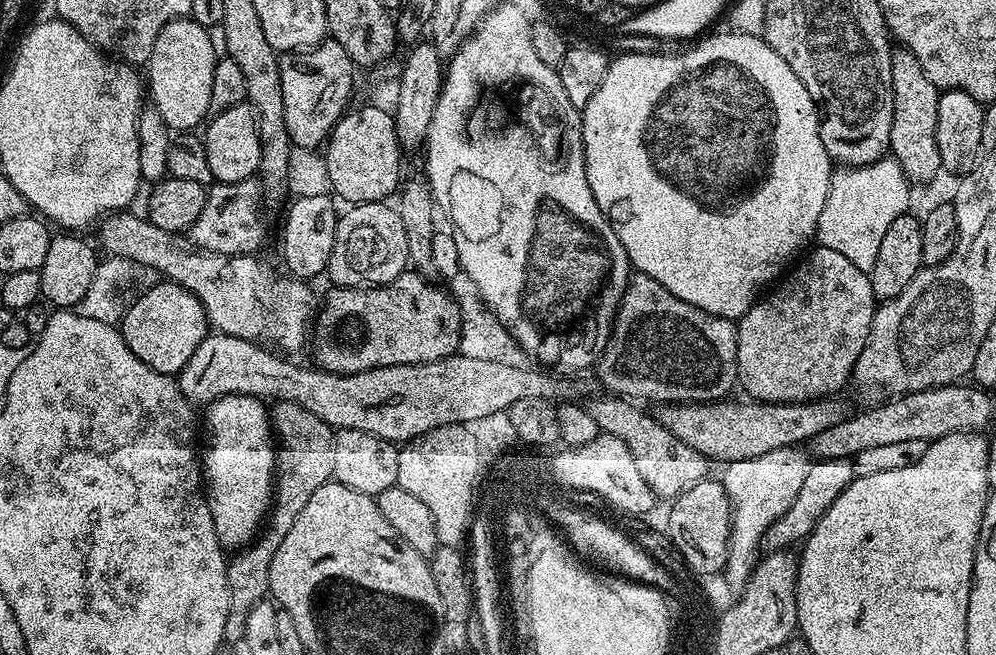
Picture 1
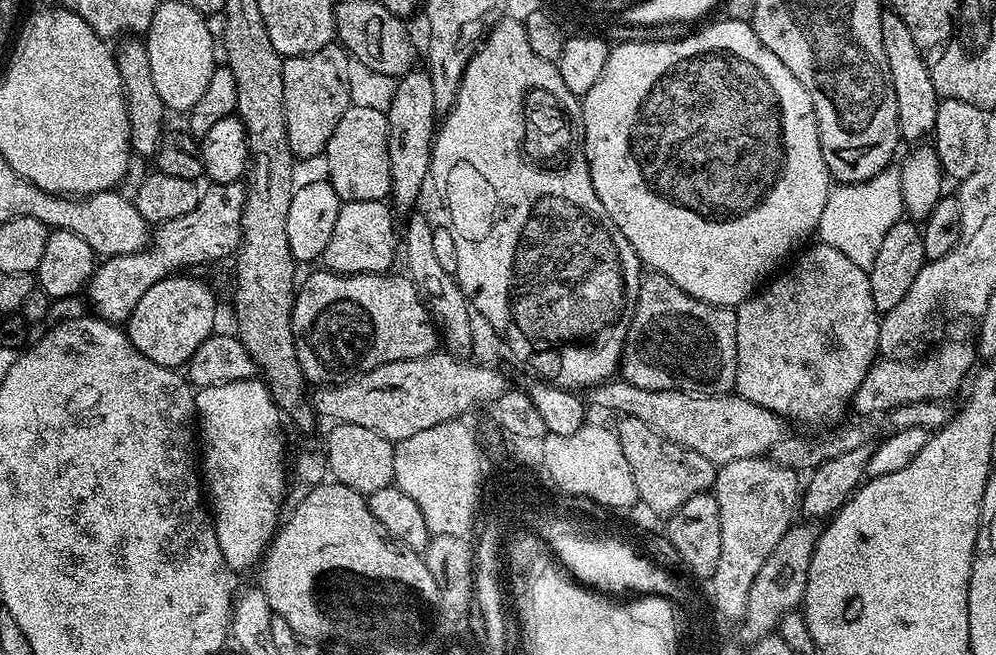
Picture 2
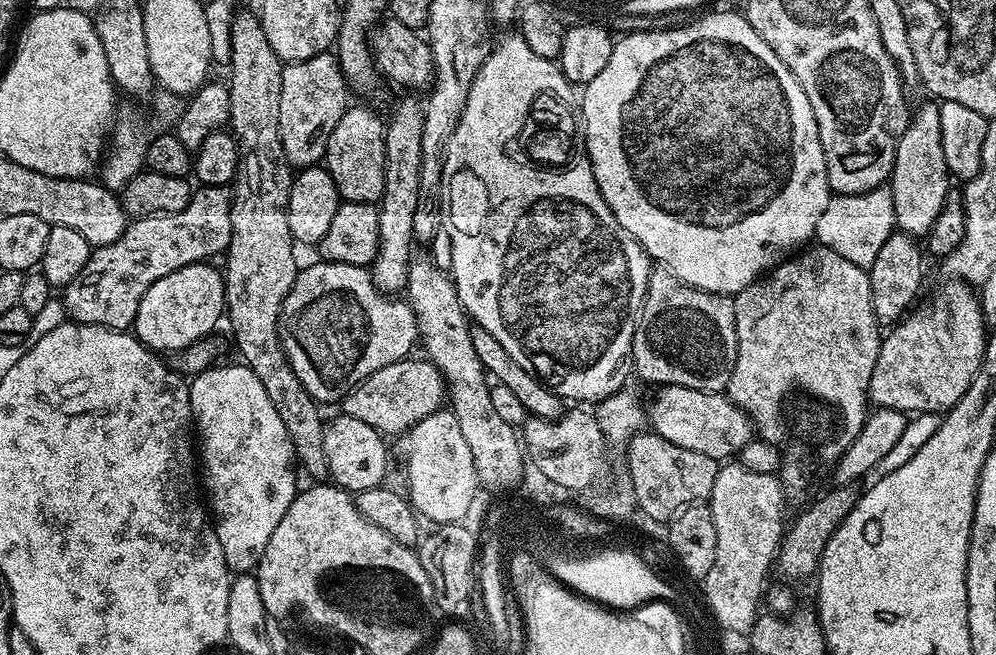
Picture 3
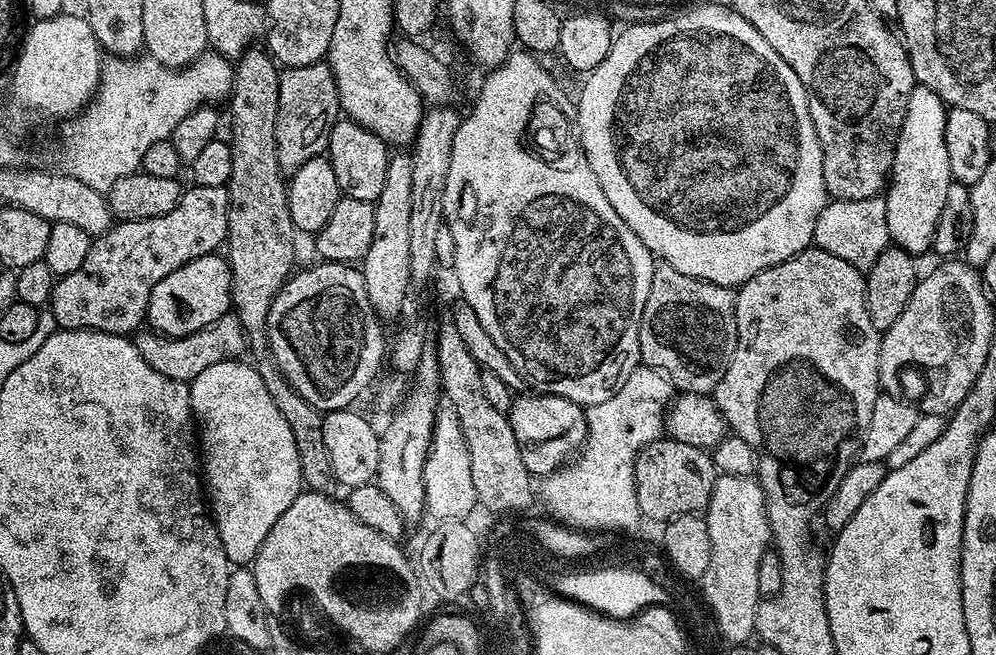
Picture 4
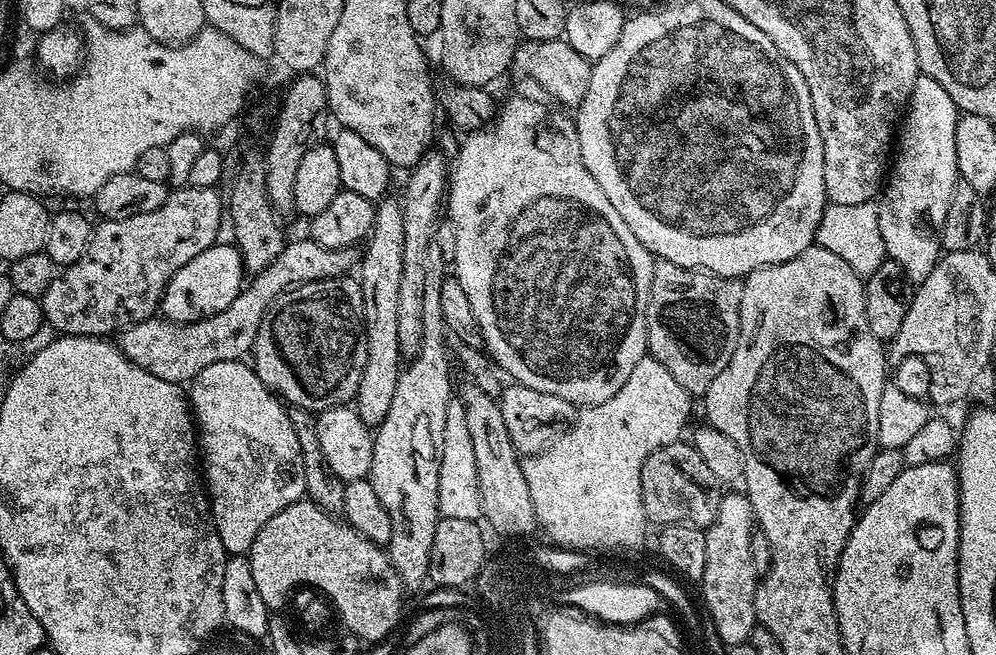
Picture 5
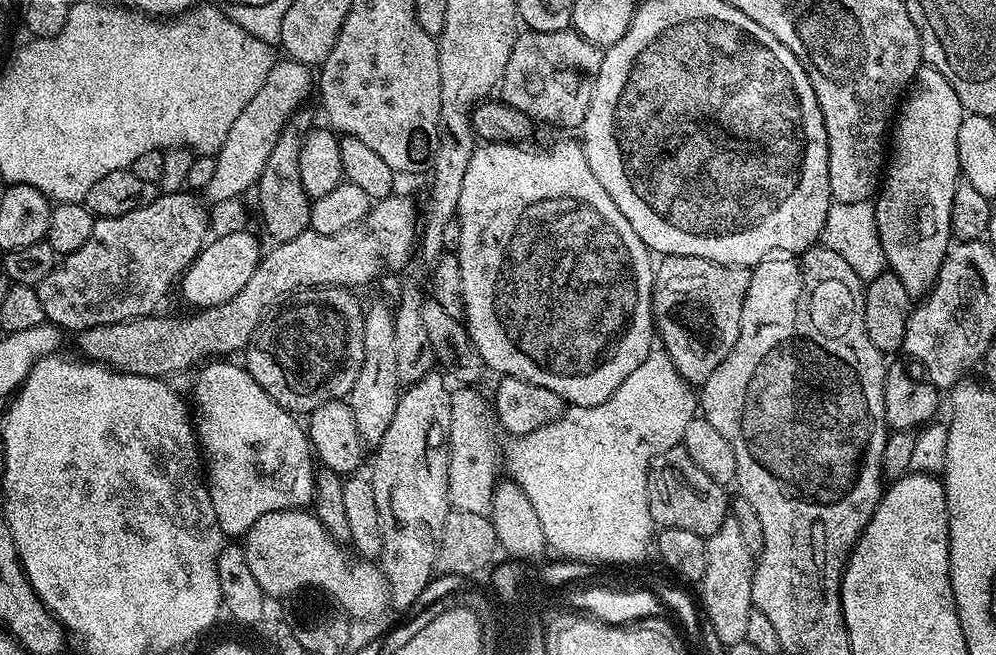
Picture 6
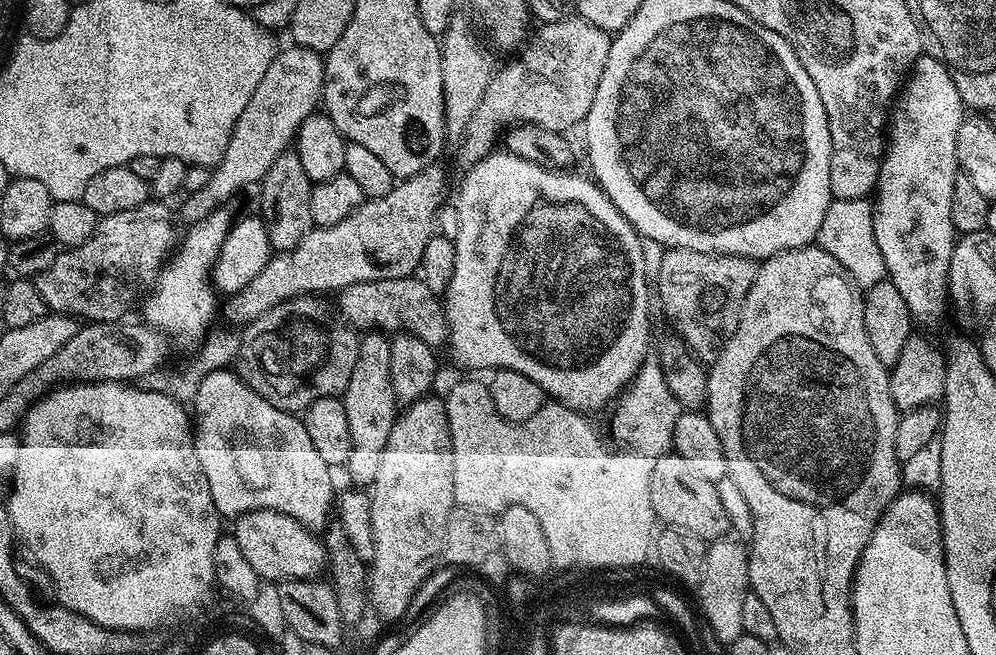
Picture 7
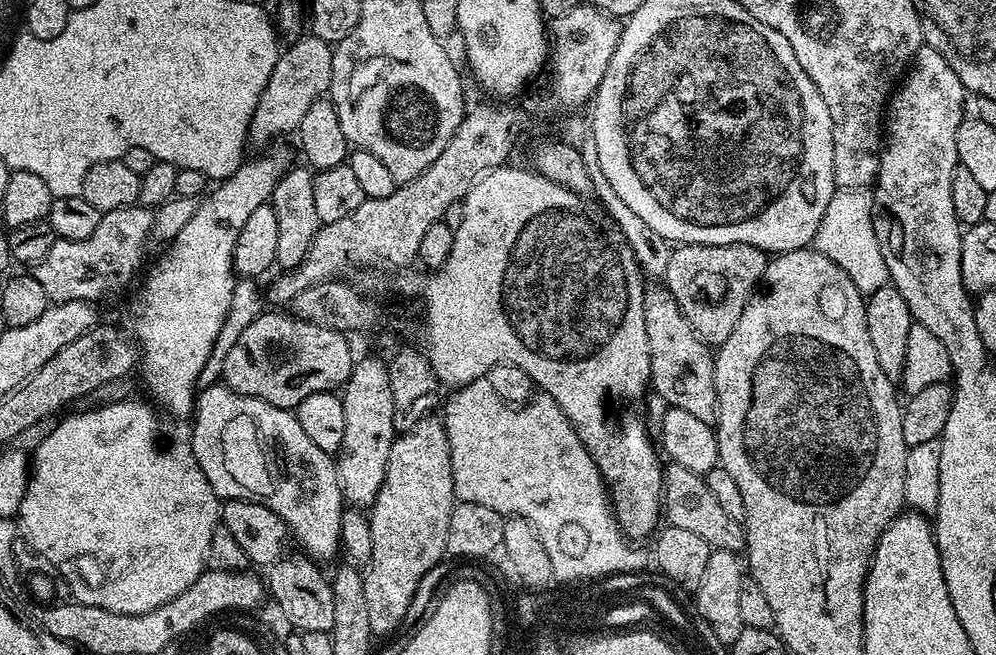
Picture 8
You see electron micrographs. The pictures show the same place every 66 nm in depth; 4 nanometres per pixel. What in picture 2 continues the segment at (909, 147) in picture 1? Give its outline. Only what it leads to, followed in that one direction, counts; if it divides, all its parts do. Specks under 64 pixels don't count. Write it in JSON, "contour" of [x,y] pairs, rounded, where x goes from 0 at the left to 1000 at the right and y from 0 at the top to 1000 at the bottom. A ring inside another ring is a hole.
{"contour":[[[888,15],[884,20],[886,34],[886,76],[890,76],[890,101],[894,101],[894,125],[898,125],[898,150],[902,150],[902,192],[904,206],[909,215],[924,217],[927,208],[935,209],[940,200],[940,169],[944,153],[938,137],[938,125],[934,125],[934,107],[930,107],[930,95],[922,76],[922,64],[918,64],[918,52],[901,18]]]}

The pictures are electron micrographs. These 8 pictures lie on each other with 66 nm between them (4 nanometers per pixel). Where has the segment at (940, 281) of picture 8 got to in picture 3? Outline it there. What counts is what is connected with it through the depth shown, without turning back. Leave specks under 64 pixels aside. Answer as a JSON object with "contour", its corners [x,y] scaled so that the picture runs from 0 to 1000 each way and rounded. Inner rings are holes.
{"contour":[[[932,156],[913,182],[912,197],[902,217],[898,253],[894,270],[894,285],[898,302],[900,348],[913,360],[931,362],[942,321],[954,285],[954,264],[950,241],[946,235],[946,192],[944,191],[944,159]]]}

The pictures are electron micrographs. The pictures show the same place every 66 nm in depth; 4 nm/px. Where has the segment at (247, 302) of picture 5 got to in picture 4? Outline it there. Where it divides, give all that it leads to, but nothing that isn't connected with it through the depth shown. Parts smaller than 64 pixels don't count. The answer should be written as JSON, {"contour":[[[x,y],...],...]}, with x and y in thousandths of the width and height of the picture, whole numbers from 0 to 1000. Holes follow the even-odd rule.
{"contour":[[[235,479],[219,485],[219,492],[211,492],[211,498],[186,513],[163,513],[159,507],[145,504],[136,515],[135,524],[139,540],[143,540],[143,547],[147,547],[147,553],[159,565],[159,571],[186,583],[199,577],[199,571],[211,559],[219,559],[219,553],[241,550],[244,537],[247,537],[245,501]]]}

